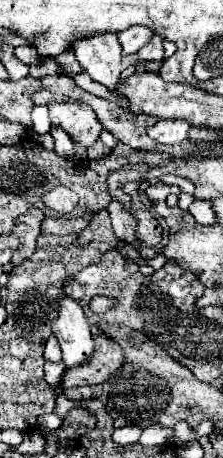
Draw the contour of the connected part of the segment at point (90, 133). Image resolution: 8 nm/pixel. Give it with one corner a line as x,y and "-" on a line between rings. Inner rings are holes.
49,104
51,124
61,126
77,146
89,148
99,140
103,126
89,106
79,104

